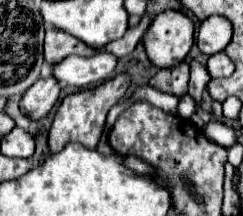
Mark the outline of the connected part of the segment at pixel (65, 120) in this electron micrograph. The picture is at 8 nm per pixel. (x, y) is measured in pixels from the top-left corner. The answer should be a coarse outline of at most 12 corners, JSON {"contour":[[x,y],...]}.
{"contour":[[126,74],[66,96],[48,134],[68,142],[98,146],[108,110],[124,98]]}

